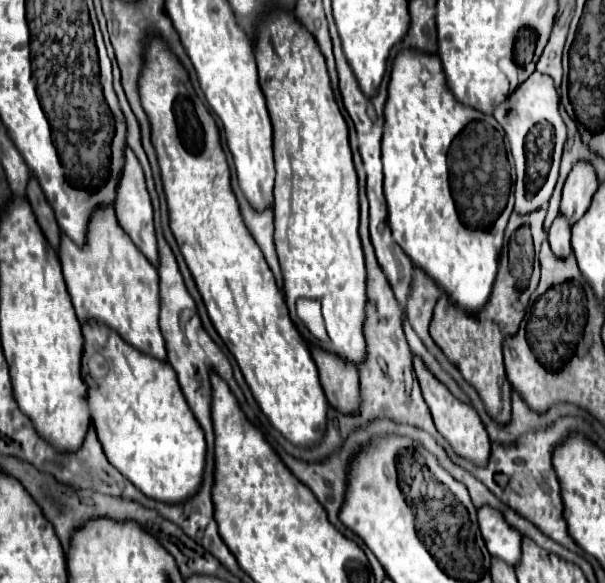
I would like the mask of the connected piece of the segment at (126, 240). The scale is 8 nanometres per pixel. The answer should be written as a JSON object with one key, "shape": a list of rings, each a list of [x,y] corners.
{"shape":[[[100,205],[92,211],[86,229],[86,243],[82,247],[72,243],[62,231],[58,255],[68,293],[80,321],[96,319],[106,323],[132,347],[162,361],[166,359],[166,345],[158,327],[158,271],[118,225],[112,205]]]}

